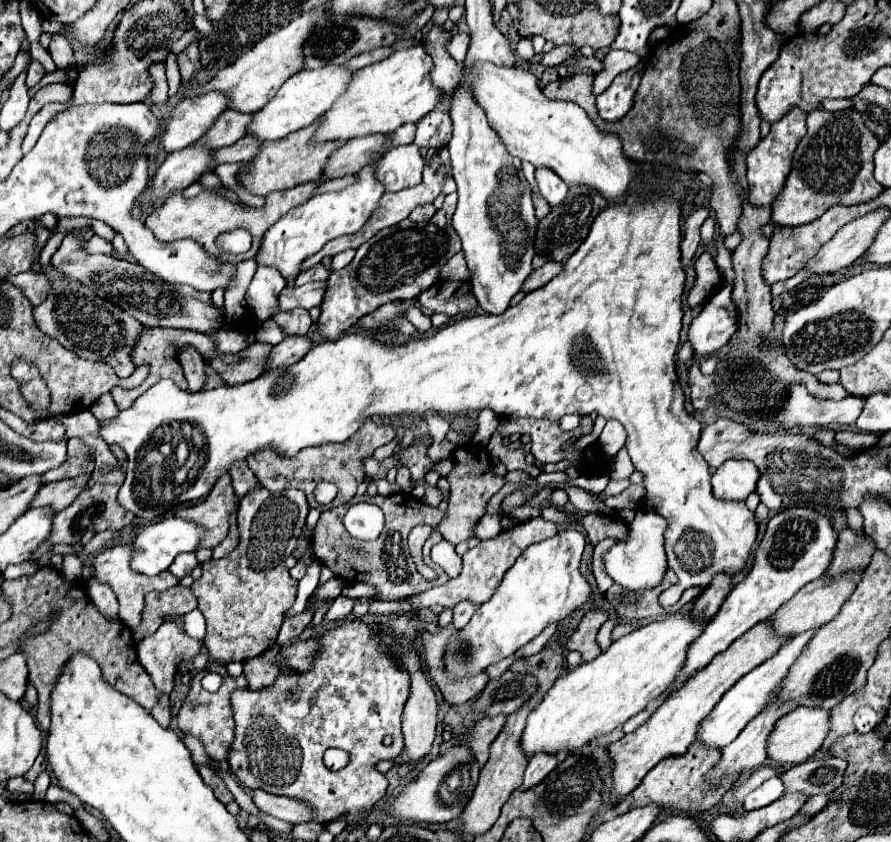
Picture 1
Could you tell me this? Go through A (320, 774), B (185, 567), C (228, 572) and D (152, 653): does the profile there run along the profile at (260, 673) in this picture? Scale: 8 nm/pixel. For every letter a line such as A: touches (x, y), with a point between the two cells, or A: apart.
A: touches (269, 684)
B: apart
C: touches (259, 654)
D: apart

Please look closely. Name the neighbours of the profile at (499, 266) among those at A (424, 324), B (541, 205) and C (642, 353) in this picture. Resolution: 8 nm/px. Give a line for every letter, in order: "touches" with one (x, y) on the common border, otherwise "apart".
A: apart
B: touches (533, 206)
C: touches (497, 314)

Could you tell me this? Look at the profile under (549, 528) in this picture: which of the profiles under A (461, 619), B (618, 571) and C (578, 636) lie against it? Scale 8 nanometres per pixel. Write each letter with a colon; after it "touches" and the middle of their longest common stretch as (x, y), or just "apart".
A: touches (466, 600)
B: apart
C: apart

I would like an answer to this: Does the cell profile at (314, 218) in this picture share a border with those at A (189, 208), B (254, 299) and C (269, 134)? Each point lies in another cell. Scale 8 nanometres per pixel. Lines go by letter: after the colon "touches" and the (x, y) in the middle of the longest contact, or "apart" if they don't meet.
A: touches (277, 220)
B: touches (275, 268)
C: apart

